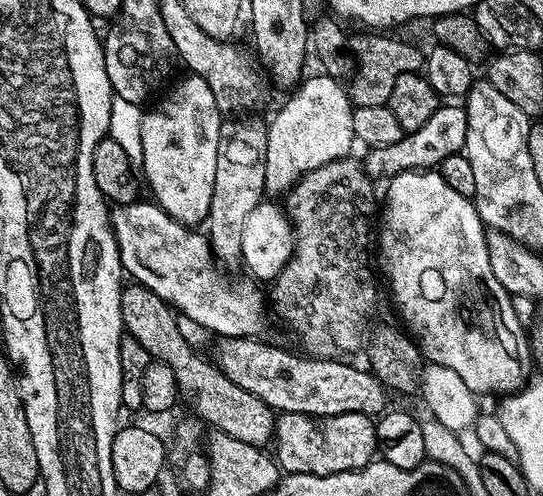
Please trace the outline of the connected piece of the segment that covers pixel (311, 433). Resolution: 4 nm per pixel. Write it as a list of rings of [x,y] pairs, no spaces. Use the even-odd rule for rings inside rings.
[[[280,413],[273,422],[273,457],[280,471],[289,474],[329,476],[337,472],[360,470],[377,454],[376,419],[370,414],[330,414],[324,418],[310,414]]]

